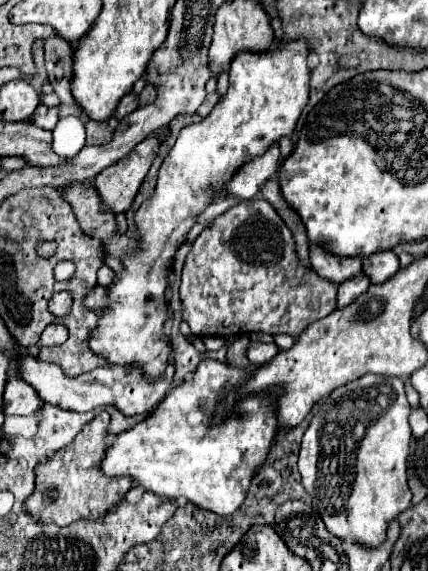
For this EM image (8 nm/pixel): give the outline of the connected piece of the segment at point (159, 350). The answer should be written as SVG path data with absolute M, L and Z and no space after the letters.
M304 39L294 41L282 41L272 51L262 51L262 55L254 55L254 51L240 51L234 55L230 63L230 87L226 95L218 101L218 105L212 109L212 113L196 123L188 125L180 131L174 147L164 157L160 169L158 169L158 183L156 191L146 201L138 213L136 213L136 225L140 231L140 255L138 257L126 257L124 273L114 277L112 287L108 289L110 303L102 309L106 313L102 315L98 329L90 335L90 349L98 355L104 355L114 365L134 365L146 371L148 377L156 377L164 371L168 359L170 359L170 343L168 337L162 333L162 325L166 321L166 297L164 291L168 287L166 275L168 267L178 251L178 247L184 243L184 235L194 225L194 219L204 207L210 203L210 199L204 195L204 189L208 185L220 189L224 183L232 177L232 173L246 163L246 159L262 155L276 139L284 135L292 135L296 121L308 101L308 81L310 81L310 69L306 65L306 57L310 55L310 49L306 47Z

